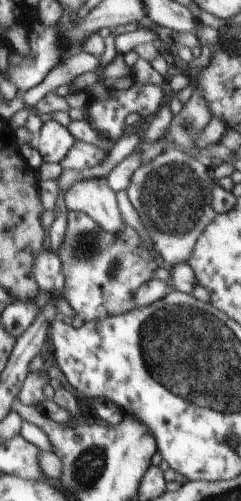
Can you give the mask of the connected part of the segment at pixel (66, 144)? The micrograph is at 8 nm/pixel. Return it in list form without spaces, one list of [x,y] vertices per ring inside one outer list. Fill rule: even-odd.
[[[53,119],[45,122],[41,134],[35,141],[43,160],[58,162],[58,164],[68,158],[68,154],[72,152],[75,144],[78,144],[78,138],[72,134],[69,126],[63,126]]]

